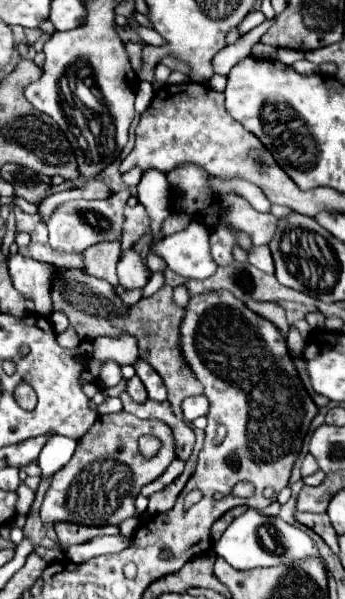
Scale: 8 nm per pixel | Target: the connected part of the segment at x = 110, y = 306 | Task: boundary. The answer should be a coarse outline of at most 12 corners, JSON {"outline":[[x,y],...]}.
{"outline":[[60,268],[50,312],[80,340],[136,336],[172,412],[202,394],[178,348],[172,286],[124,310],[106,280]]}

